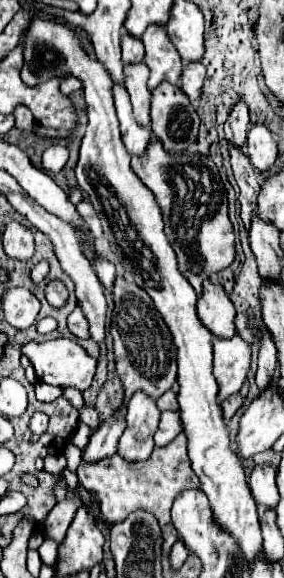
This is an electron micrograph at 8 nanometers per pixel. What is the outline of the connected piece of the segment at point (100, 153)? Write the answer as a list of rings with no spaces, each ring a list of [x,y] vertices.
[[[32,16],[24,36],[24,66],[22,80],[28,86],[38,86],[58,76],[74,76],[82,82],[88,106],[88,128],[80,146],[80,160],[76,166],[78,186],[86,190],[86,198],[98,212],[104,228],[104,236],[110,246],[120,250],[120,262],[132,274],[132,280],[148,292],[156,310],[162,314],[172,342],[176,346],[178,364],[178,406],[184,422],[184,434],[188,436],[188,456],[192,470],[202,482],[216,522],[236,536],[242,552],[252,562],[252,552],[260,548],[260,524],[258,508],[246,482],[244,468],[230,448],[228,426],[218,400],[218,384],[212,376],[212,334],[200,324],[196,316],[196,292],[188,280],[178,272],[176,256],[164,234],[164,222],[154,194],[140,184],[140,178],[130,168],[130,156],[124,152],[124,144],[118,130],[118,118],[112,98],[112,80],[106,68],[92,58],[74,30],[68,26]]]

